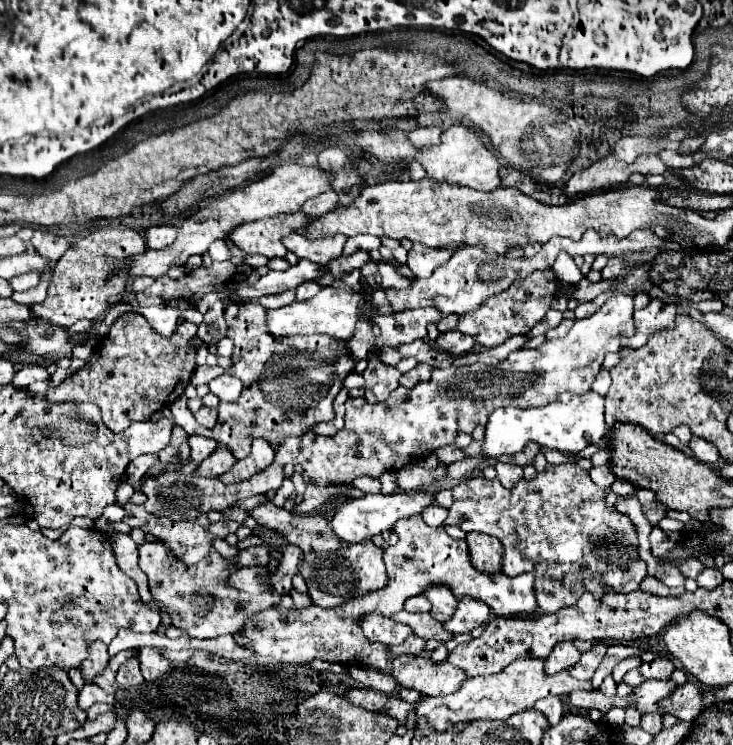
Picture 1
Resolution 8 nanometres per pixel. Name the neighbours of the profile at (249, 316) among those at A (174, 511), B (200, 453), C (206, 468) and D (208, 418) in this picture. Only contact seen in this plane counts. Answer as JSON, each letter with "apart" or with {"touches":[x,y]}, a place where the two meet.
{"A":{"touches":[287,438]},"B":{"touches":[212,439]},"C":{"touches":[229,450]},"D":{"touches":[216,420]}}

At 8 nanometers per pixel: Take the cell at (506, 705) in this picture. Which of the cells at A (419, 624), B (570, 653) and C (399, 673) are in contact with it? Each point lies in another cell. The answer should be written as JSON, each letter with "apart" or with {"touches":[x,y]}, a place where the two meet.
{"A":"apart","B":{"touches":[553,673]},"C":{"touches":[449,693]}}

